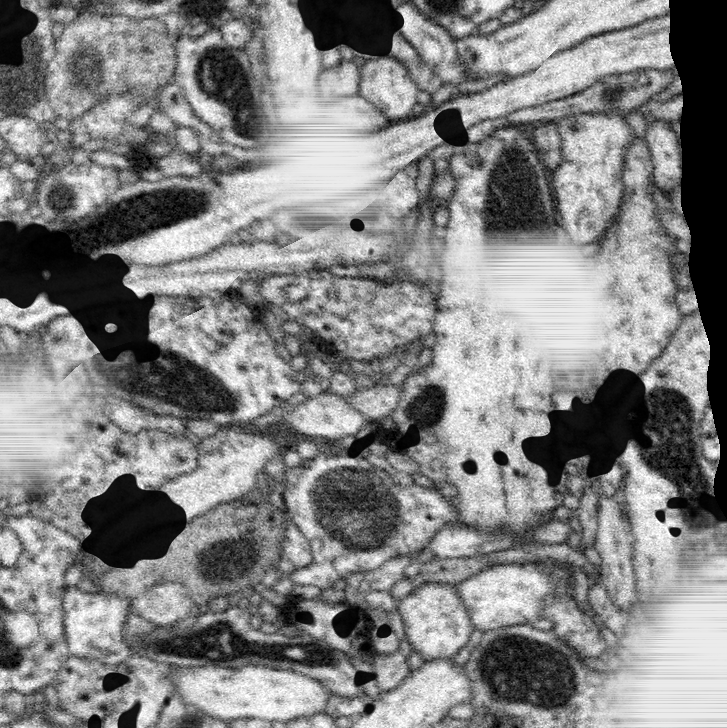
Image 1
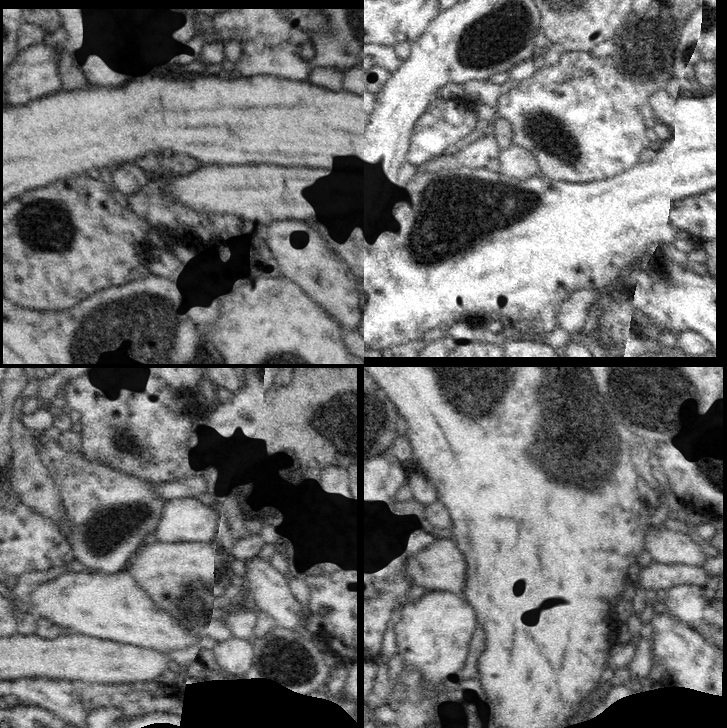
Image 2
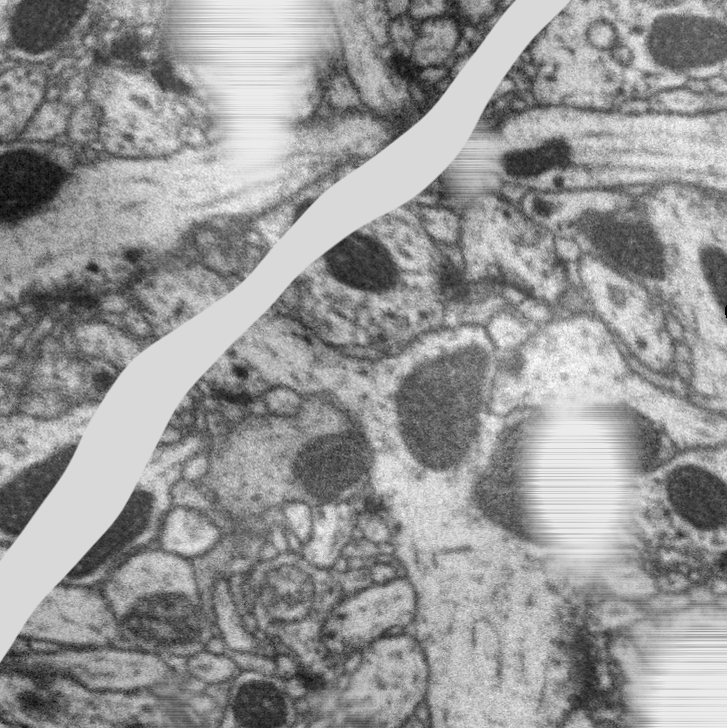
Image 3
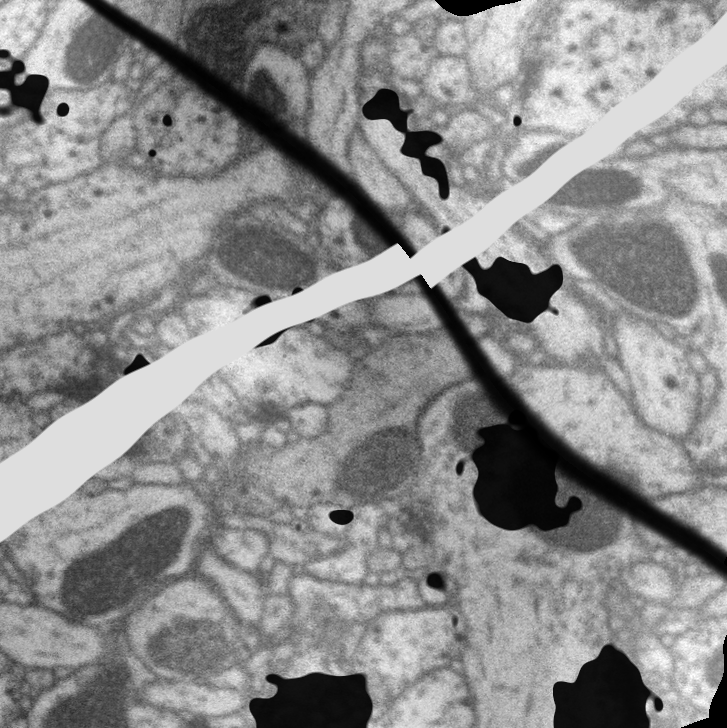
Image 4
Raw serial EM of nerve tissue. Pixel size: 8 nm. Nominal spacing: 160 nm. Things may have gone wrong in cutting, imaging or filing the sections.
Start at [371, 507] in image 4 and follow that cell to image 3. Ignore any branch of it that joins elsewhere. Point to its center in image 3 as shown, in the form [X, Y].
[334, 523]

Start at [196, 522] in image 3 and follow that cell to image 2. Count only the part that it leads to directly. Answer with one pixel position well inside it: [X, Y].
[182, 520]

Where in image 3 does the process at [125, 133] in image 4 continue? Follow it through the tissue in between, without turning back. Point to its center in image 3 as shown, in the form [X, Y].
[51, 118]

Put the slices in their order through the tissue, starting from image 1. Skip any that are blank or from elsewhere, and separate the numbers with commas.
1, 2, 3, 4

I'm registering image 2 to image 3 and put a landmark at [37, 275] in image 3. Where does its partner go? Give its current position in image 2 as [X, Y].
[475, 294]

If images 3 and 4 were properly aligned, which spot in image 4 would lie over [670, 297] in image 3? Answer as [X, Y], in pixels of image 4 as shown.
[695, 336]

